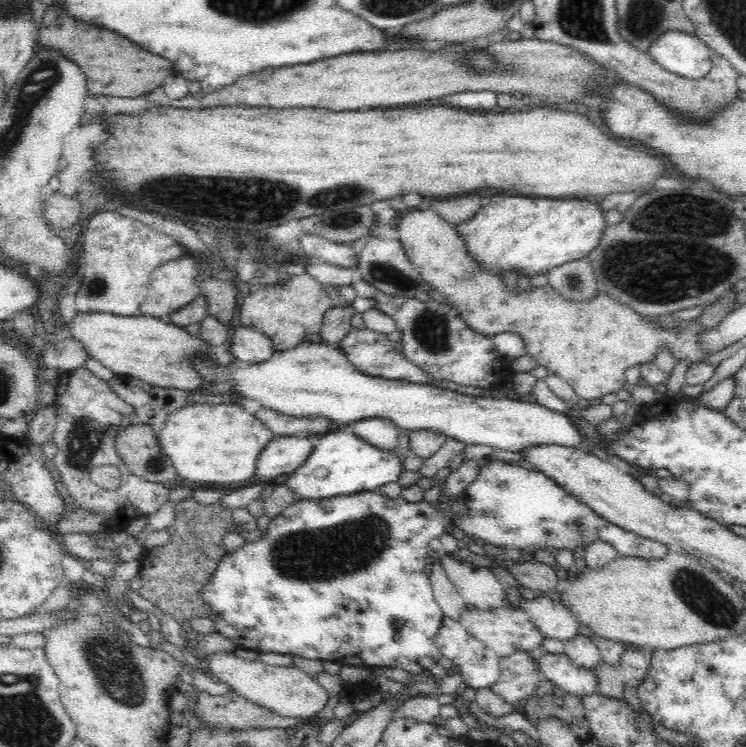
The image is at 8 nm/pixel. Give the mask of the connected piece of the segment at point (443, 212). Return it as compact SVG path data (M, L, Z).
M458 196L458 198L448 198L442 202L432 202L430 208L440 215L442 219L451 225L470 220L482 206L482 196Z

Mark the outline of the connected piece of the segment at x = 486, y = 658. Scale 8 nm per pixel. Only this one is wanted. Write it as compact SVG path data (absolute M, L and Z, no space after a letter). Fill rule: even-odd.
M442 616L442 626L438 628L435 645L439 656L445 656L452 661L453 669L461 675L467 689L491 687L498 682L501 674L500 657L492 649L486 648L486 645L475 640L459 620Z

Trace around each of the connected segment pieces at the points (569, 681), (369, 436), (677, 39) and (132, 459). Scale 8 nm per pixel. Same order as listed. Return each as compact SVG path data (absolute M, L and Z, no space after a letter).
M548 653L537 659L542 678L550 680L568 694L586 696L601 693L595 668L576 666L566 653Z
M368 418L354 424L355 436L384 451L394 451L398 448L400 432L388 419Z
M678 30L662 33L648 53L662 68L686 78L704 78L712 68L710 47L694 34Z
M139 422L130 424L118 432L114 448L130 472L145 481L163 483L176 477L174 465L158 447L156 433L151 427Z

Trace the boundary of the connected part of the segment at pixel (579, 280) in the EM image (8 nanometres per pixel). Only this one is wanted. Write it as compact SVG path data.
M586 258L551 268L547 275L547 284L570 301L589 301L601 292L593 268Z

